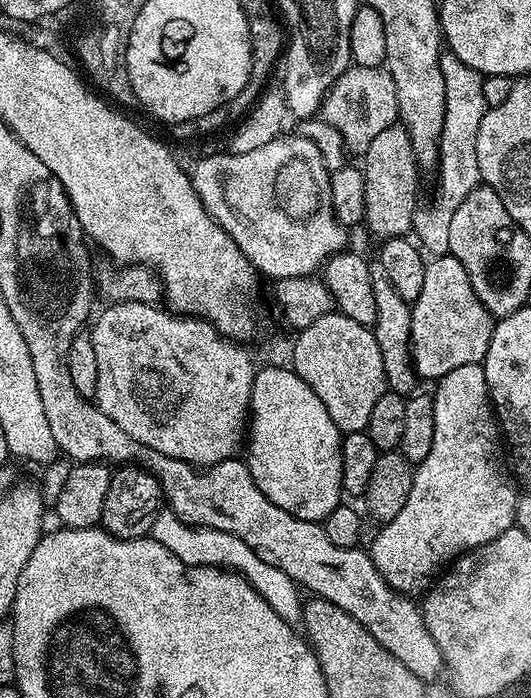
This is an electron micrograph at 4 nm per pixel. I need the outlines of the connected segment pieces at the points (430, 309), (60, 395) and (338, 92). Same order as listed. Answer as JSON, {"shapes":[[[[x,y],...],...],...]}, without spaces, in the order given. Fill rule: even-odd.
{"shapes":[[[[450,254],[429,259],[424,265],[426,278],[422,294],[412,304],[412,365],[421,381],[435,382],[458,366],[483,361],[490,346],[494,317],[474,294],[466,266]]],[[[60,340],[60,344],[26,344],[26,350],[30,350],[30,362],[34,362],[34,374],[38,378],[38,395],[42,398],[42,410],[46,410],[46,423],[50,425],[51,443],[57,444],[69,456],[69,461],[77,464],[102,463],[109,466],[139,465],[154,474],[154,478],[158,478],[164,491],[167,511],[173,512],[179,520],[191,524],[193,528],[213,528],[242,538],[242,542],[246,542],[246,546],[250,546],[250,550],[254,550],[258,558],[262,558],[262,562],[278,566],[301,589],[309,588],[319,599],[328,600],[348,612],[350,618],[362,622],[362,626],[366,626],[366,630],[374,634],[377,642],[387,652],[394,654],[394,658],[398,658],[398,662],[402,662],[402,666],[406,666],[406,670],[410,670],[420,680],[435,681],[440,676],[439,672],[445,671],[444,655],[426,626],[421,605],[417,601],[415,604],[411,595],[395,592],[374,566],[371,555],[365,549],[363,552],[363,547],[334,546],[334,542],[326,538],[323,523],[294,518],[294,514],[286,514],[282,506],[274,506],[274,502],[270,502],[270,498],[266,498],[266,494],[258,490],[243,459],[233,458],[211,464],[208,468],[197,468],[194,464],[170,458],[166,454],[158,454],[158,450],[150,450],[150,446],[134,442],[134,438],[130,438],[130,434],[126,434],[126,430],[122,430],[118,422],[111,420],[91,399],[78,394],[74,382],[70,379],[70,346],[71,344],[64,344],[64,340]]],[[[349,66],[334,82],[334,86],[326,94],[320,106],[319,115],[338,134],[342,134],[344,147],[349,153],[362,154],[374,142],[374,138],[386,126],[397,123],[400,111],[398,110],[398,94],[394,94],[394,78],[390,78],[388,69],[358,68]]]]}

